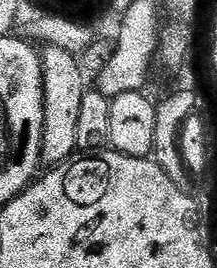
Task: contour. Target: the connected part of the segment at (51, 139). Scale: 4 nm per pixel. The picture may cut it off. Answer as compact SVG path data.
M43 46L42 88L44 89L44 125L42 126L42 158L46 165L65 163L78 151L76 145L76 124L80 117L80 104L84 101L88 84L82 80L83 64L79 56L64 49Z

